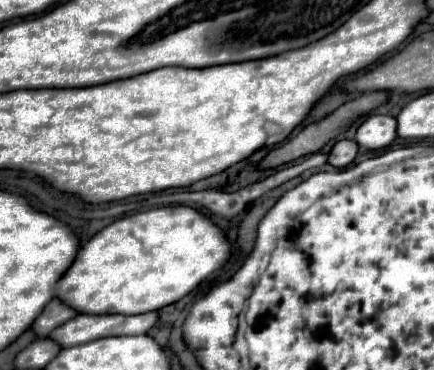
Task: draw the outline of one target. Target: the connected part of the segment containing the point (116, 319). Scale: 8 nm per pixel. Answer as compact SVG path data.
M158 311L140 315L78 315L54 329L48 337L58 341L62 347L74 347L94 339L110 335L142 335L158 323Z

